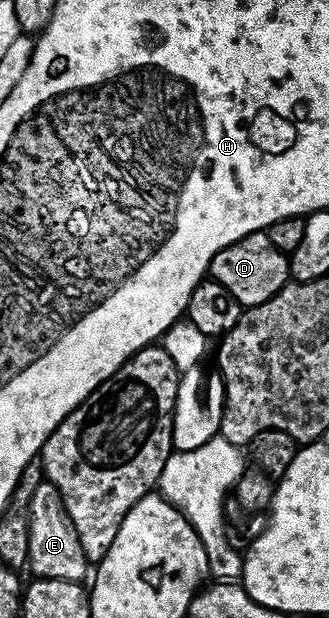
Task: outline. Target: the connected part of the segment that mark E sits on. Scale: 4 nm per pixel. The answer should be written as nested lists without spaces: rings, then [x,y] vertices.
[[[49,482],[36,483],[32,488],[35,489],[29,492],[29,568],[35,571],[36,577],[44,580],[86,581],[89,561],[85,550],[81,550],[77,530],[71,525],[62,494]]]

